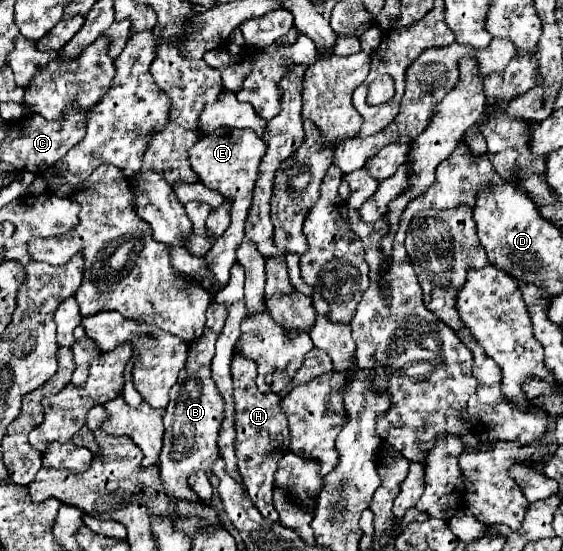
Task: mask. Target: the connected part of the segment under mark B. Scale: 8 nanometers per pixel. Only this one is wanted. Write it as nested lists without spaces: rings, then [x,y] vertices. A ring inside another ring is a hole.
[[[211,302],[207,308],[207,322],[203,336],[189,346],[185,368],[179,372],[177,384],[171,388],[171,402],[165,408],[165,436],[159,456],[160,475],[164,492],[173,500],[199,500],[187,482],[191,472],[211,472],[211,466],[221,458],[217,438],[223,422],[223,398],[211,378],[211,358],[215,352],[215,340],[225,324],[225,308]]]

